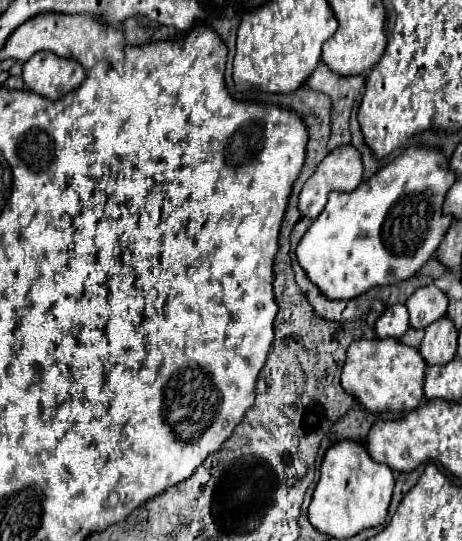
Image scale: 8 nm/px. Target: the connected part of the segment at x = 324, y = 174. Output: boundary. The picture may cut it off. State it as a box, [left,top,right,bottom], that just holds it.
[298,146,362,220]

